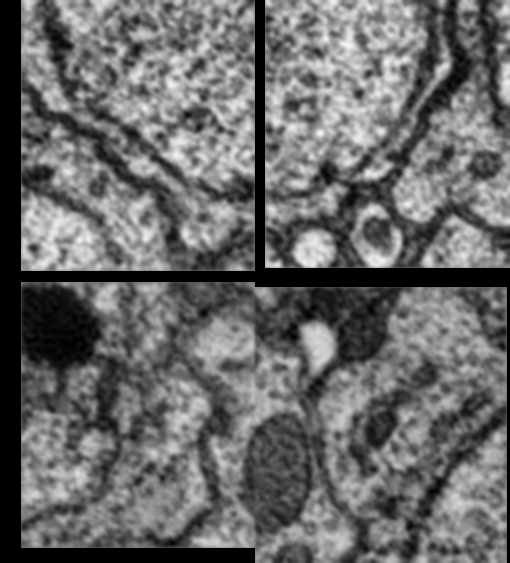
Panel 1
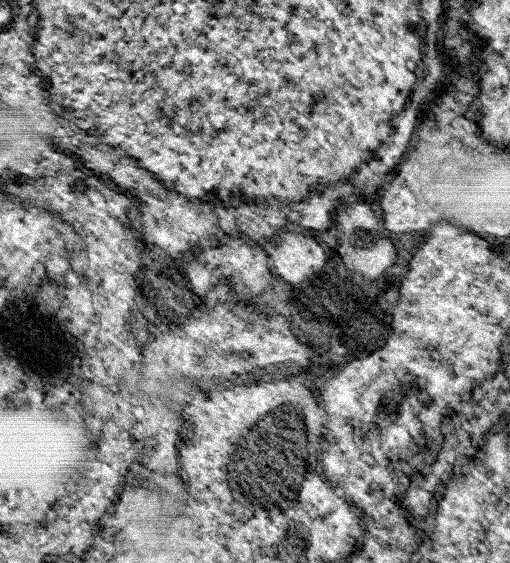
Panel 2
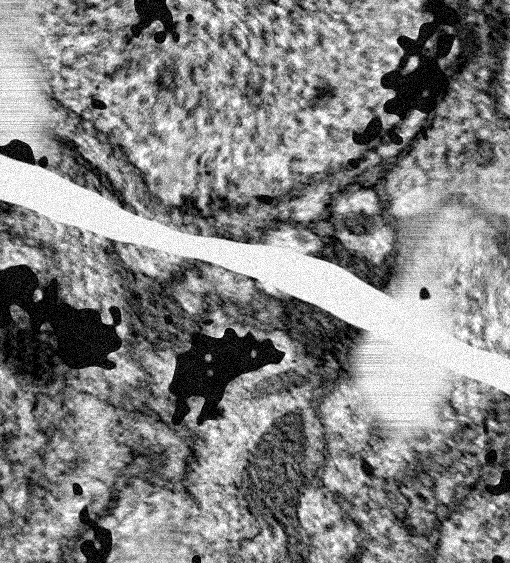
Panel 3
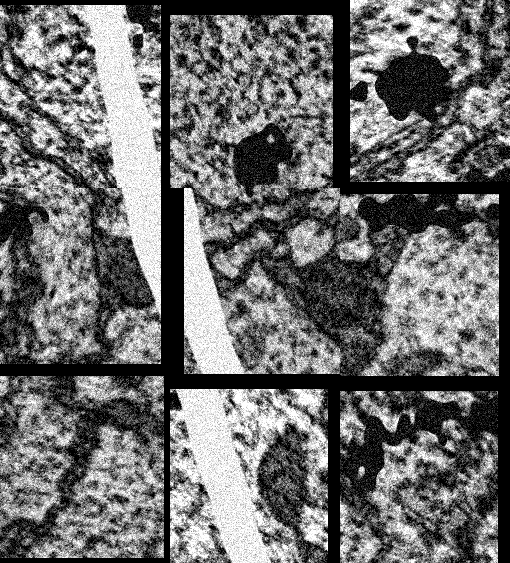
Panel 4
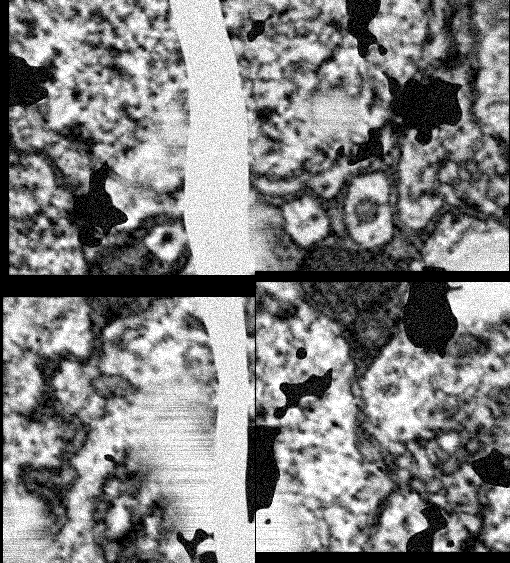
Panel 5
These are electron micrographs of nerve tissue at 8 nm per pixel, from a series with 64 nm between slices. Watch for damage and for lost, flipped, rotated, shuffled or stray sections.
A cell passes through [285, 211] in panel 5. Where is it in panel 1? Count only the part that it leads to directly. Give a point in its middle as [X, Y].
[315, 251]

